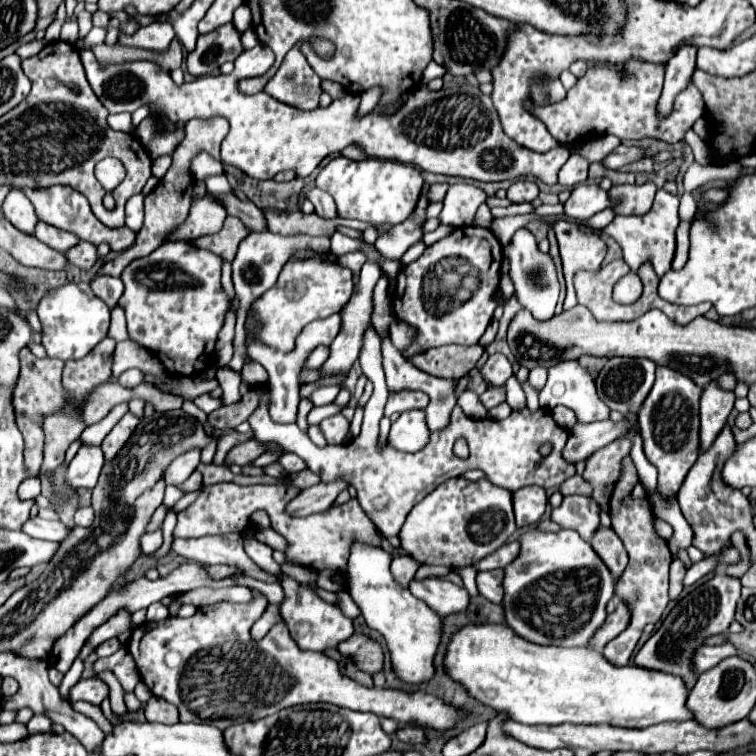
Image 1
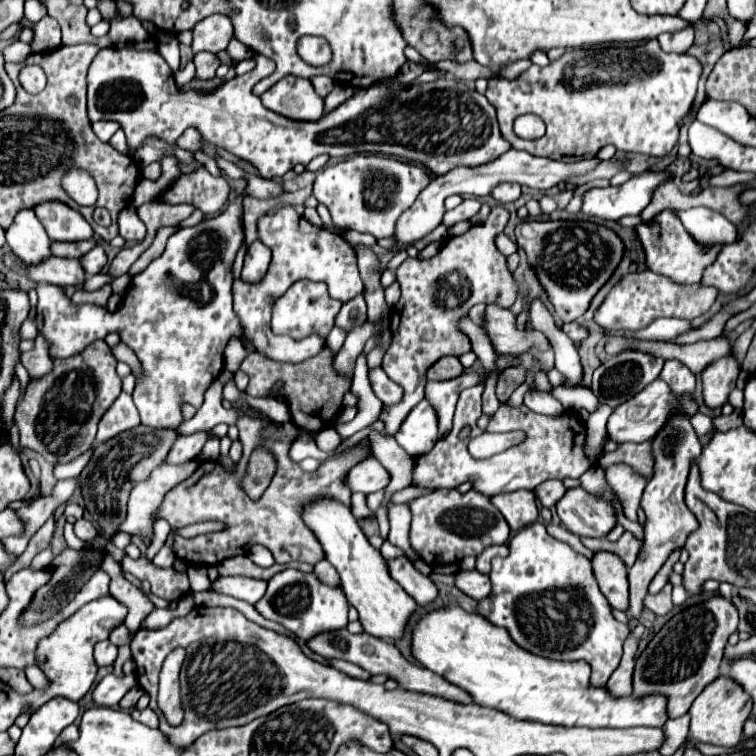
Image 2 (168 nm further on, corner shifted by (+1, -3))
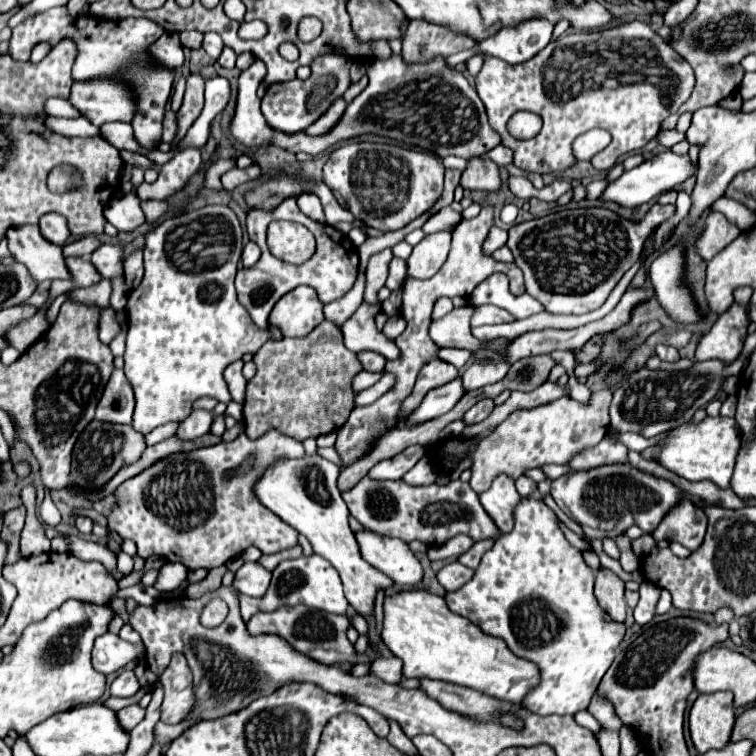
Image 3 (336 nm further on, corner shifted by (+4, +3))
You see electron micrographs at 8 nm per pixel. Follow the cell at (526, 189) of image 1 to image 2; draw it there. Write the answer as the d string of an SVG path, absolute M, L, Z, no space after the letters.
M502 182L502 184L498 184L498 186L490 192L490 196L492 196L496 202L500 202L500 204L514 202L514 200L518 200L518 196L520 196L520 184Z

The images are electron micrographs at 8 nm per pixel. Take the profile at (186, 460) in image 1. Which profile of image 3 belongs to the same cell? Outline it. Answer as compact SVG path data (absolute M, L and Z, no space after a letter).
M193 410L189 414L189 418L185 418L177 430L177 438L179 440L195 440L203 434L209 432L211 428L211 422L213 422L213 416L211 412L207 410Z

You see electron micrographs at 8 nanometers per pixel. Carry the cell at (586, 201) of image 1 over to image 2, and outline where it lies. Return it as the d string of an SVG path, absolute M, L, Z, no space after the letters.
M668 170L646 172L632 176L622 186L594 188L584 194L582 212L598 216L602 220L620 220L624 216L638 216L652 200L658 186L668 182L672 174Z

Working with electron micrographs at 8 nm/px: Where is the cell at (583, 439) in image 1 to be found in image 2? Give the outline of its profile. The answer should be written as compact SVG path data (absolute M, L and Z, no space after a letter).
M656 378L644 390L640 390L636 396L632 396L630 400L626 400L624 404L620 404L620 406L614 408L614 412L610 414L610 420L608 420L608 436L612 440L616 440L618 444L622 444L622 442L646 442L646 440L654 440L656 432L660 432L664 428L664 424L676 412L680 412L684 416L694 416L698 412L698 400L696 400L696 396L694 394L676 396L664 380Z

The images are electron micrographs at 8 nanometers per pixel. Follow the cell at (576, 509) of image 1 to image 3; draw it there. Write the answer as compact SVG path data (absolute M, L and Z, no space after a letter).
M613 464L601 466L597 470L587 472L571 472L565 474L551 484L551 496L557 506L575 520L589 538L603 538L625 532L629 526L637 524L643 532L651 534L661 518L677 504L681 498L681 488L671 482L645 474L631 464Z

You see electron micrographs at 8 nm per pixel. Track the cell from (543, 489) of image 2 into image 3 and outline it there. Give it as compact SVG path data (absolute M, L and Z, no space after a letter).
M521 476L521 478L517 480L517 490L519 490L519 494L521 494L523 498L527 498L529 494L533 494L533 492L537 490L537 482L531 480L531 478L527 478L527 476Z

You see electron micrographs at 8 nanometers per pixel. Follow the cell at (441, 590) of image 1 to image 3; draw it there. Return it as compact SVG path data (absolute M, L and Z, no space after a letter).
M369 530L357 532L355 536L361 548L361 556L371 566L387 574L395 584L417 586L423 580L423 568L419 560L399 538L375 534Z

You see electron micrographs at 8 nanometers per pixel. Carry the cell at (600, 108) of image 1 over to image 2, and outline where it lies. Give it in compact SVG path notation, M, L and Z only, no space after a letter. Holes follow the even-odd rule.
M648 40L648 42L638 42L638 44L624 44L624 46L598 46L598 48L568 48L558 60L552 60L548 66L538 68L538 66L530 66L526 72L522 72L516 80L506 80L506 78L490 78L488 80L488 88L486 88L486 98L488 102L496 108L498 114L498 124L500 124L500 132L502 138L508 140L516 150L526 150L532 156L544 156L544 158L552 158L552 160L560 160L560 158L594 158L596 152L606 146L606 144L614 144L618 150L624 152L640 152L646 156L666 156L676 144L678 144L678 120L690 110L694 98L696 98L697 87L700 80L700 62L694 56L688 54L674 54L674 52L662 52L658 40ZM520 114L536 114L546 122L546 136L542 136L540 140L534 142L526 142L520 140L512 134L512 122L520 116Z

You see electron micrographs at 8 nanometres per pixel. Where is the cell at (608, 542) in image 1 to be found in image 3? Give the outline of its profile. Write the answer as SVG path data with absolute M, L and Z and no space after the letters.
M599 568L595 574L595 596L601 608L617 622L625 622L625 582L607 568Z

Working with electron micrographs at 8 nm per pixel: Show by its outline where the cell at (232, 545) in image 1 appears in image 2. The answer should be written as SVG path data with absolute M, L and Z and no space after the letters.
M198 460L180 466L164 464L158 466L142 484L136 484L128 498L126 518L118 526L120 532L152 538L152 526L156 522L152 520L152 512L156 512L156 506L160 506L160 500L168 492L168 488L174 488L178 480L188 478L196 470L196 466Z

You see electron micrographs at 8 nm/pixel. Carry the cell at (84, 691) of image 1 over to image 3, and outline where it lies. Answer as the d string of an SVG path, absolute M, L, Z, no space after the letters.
M123 668L123 672L119 672L119 676L109 686L111 696L123 696L123 698L133 696L137 690L139 690L139 680L137 680L135 672L127 670L127 668Z

